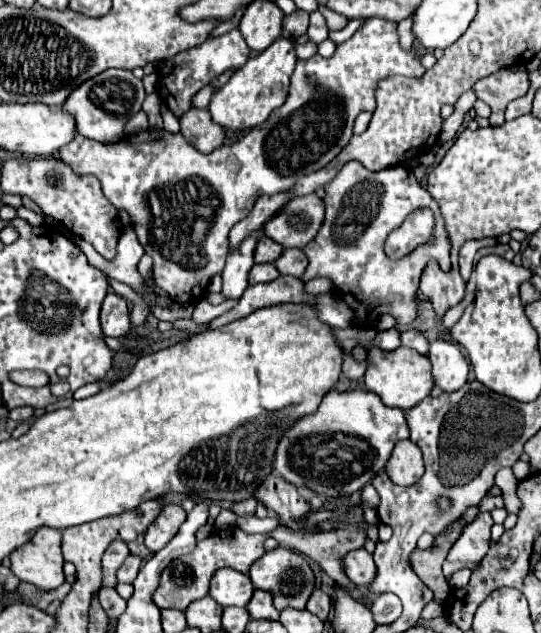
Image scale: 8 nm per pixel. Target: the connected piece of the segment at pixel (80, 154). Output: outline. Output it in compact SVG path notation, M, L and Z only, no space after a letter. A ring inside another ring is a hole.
M369 18L365 26L353 34L353 38L337 46L331 58L321 58L315 54L309 60L299 60L291 76L285 104L279 106L267 122L249 130L233 146L221 146L209 154L201 154L181 134L169 134L167 130L145 130L125 136L117 144L101 144L77 134L73 142L59 150L59 156L77 174L95 174L107 200L115 208L129 212L141 246L153 258L155 286L173 302L199 302L207 292L205 288L211 276L223 272L229 252L229 230L251 212L255 198L259 194L285 192L295 184L297 176L305 176L327 166L351 140L353 122L359 112L375 110L377 82L393 74L423 76L425 68L413 48L403 50L399 46L395 22Z

